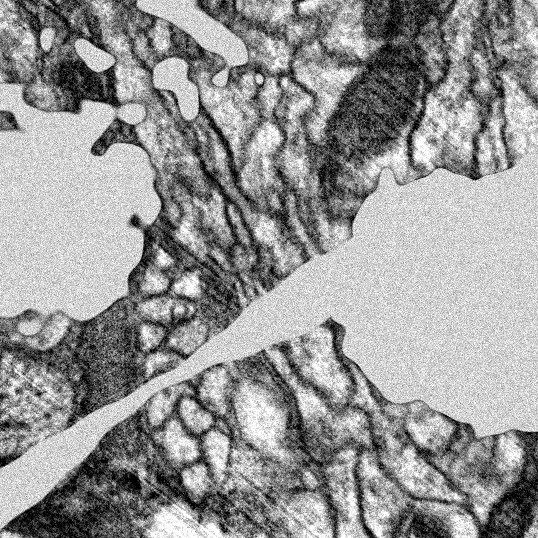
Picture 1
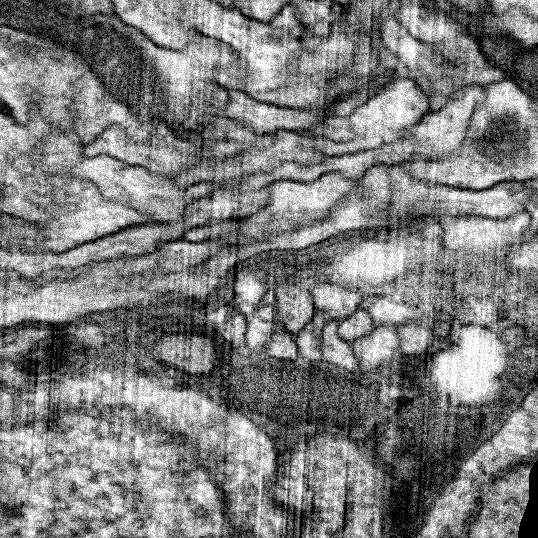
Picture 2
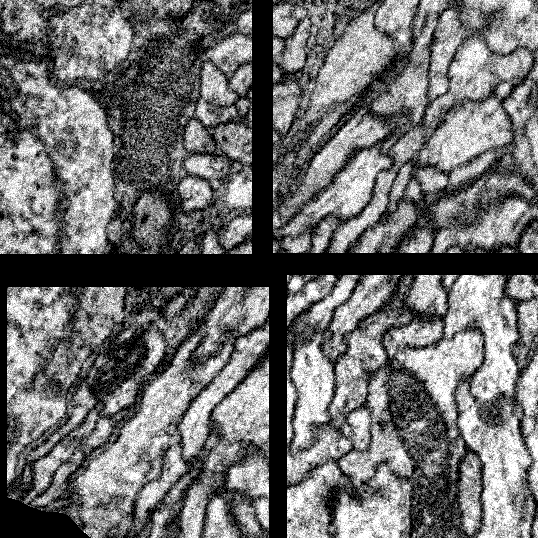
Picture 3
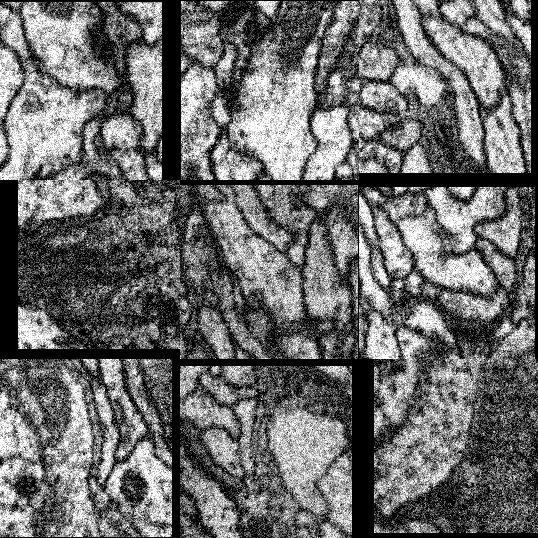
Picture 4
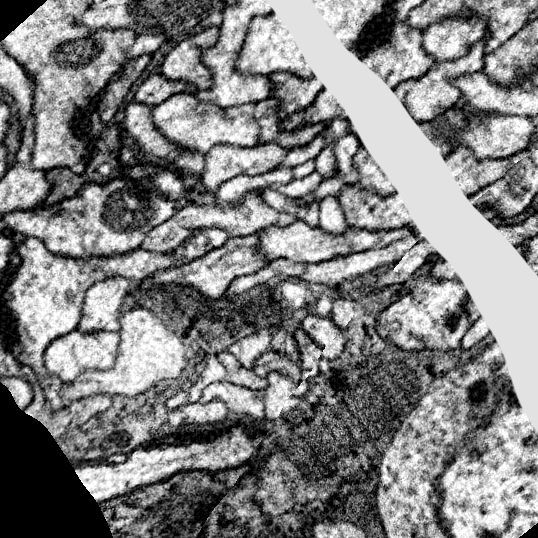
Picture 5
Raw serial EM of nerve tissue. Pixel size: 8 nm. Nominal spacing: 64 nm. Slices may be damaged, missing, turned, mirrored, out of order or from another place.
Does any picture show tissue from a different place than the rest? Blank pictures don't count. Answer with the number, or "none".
none

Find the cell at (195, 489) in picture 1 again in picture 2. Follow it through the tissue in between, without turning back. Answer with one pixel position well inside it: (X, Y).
(415, 337)

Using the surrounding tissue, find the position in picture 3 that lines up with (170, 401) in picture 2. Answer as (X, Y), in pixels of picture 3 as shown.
(99, 214)

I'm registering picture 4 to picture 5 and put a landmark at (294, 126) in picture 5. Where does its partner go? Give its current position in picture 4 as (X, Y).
(208, 169)

